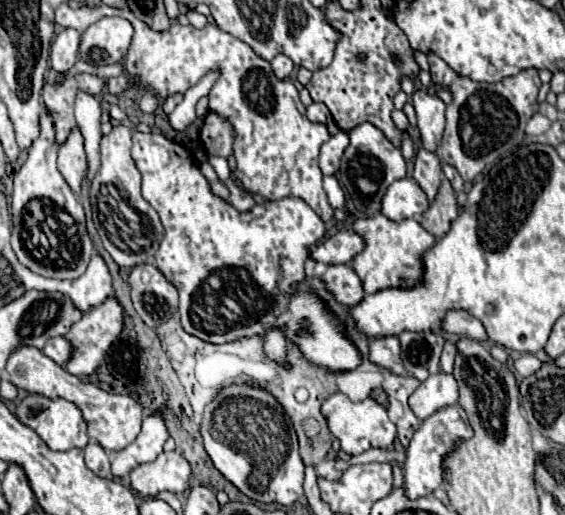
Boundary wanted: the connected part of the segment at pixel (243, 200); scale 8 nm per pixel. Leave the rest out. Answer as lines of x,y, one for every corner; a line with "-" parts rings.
226,178
224,182
226,182
228,190
230,190
230,204
232,204
236,210
240,210
240,212
252,210
252,206
256,204
254,196
252,196
252,194
248,194
248,192
244,192
242,188
238,188
230,178

